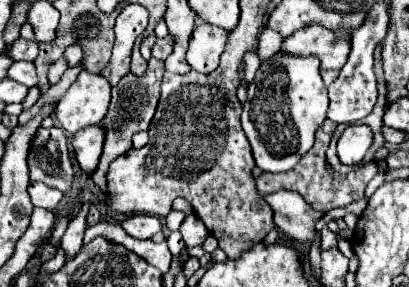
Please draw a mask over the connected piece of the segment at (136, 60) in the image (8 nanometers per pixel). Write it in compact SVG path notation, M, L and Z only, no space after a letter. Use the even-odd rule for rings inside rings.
M143 37L137 38L132 50L132 57L131 57L130 71L137 76L141 76L141 74L145 74L145 68L147 68L147 61L141 56L140 53L140 45L142 39Z

